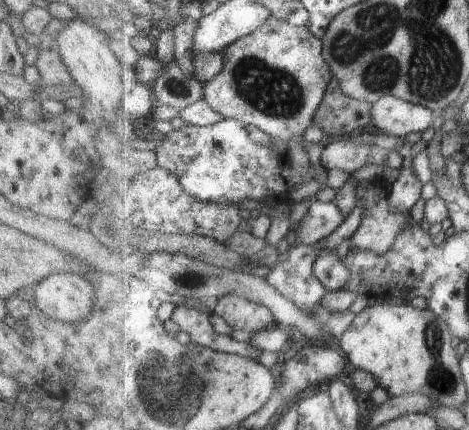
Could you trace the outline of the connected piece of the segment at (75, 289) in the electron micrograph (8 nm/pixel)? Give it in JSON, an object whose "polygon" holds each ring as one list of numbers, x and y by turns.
{"polygon":[[53,273,32,287,34,312,52,321,78,321,92,311,94,290,77,273]]}

